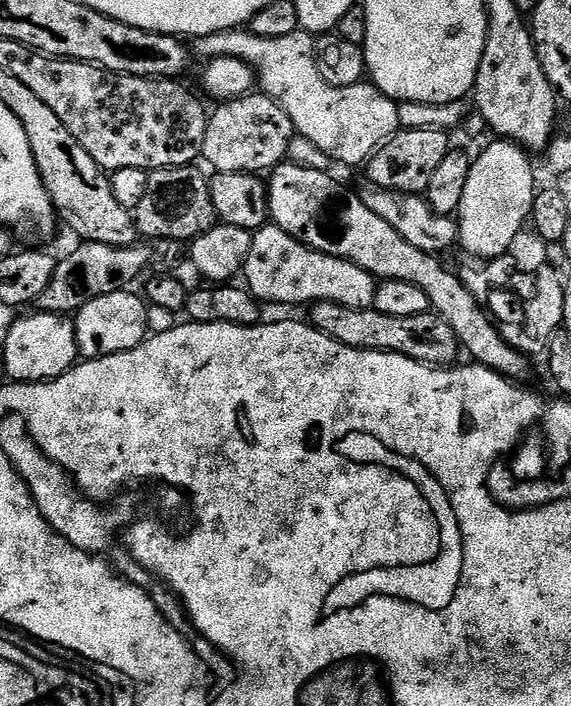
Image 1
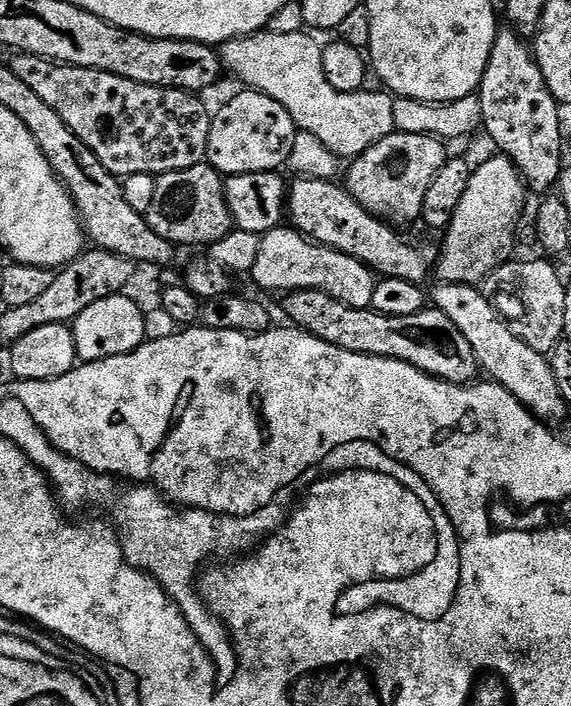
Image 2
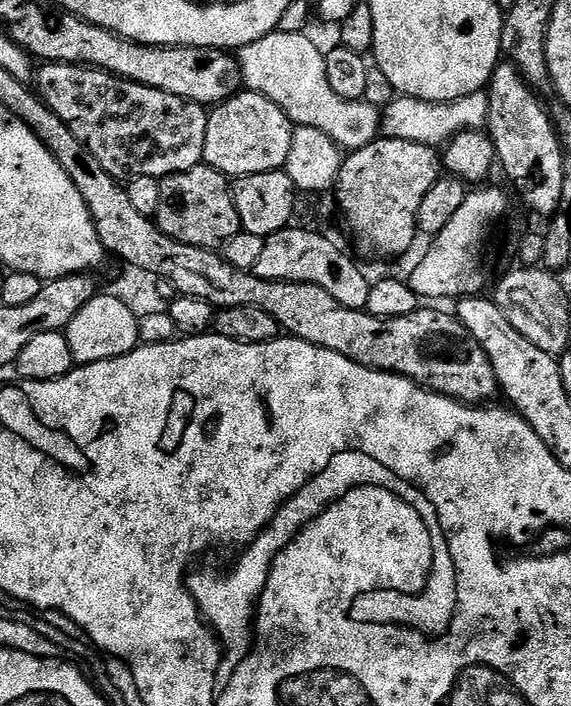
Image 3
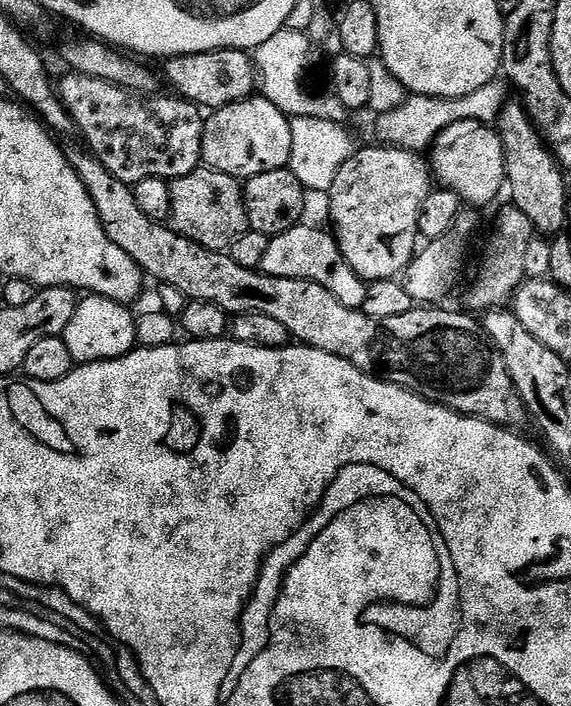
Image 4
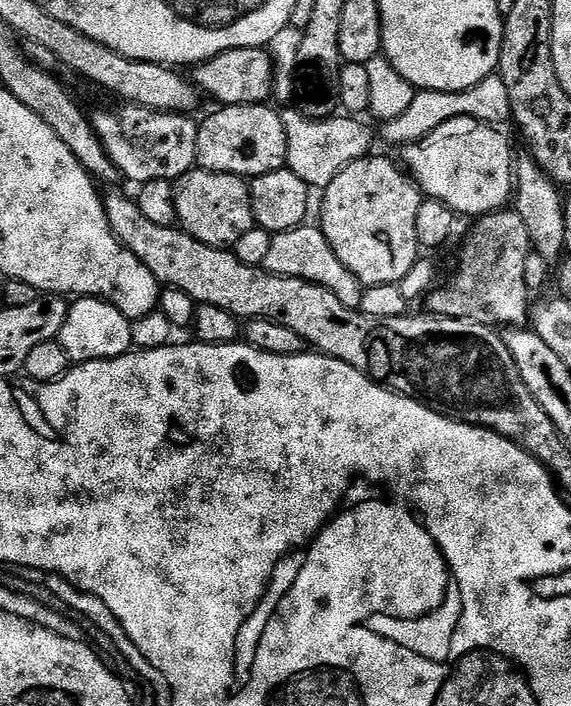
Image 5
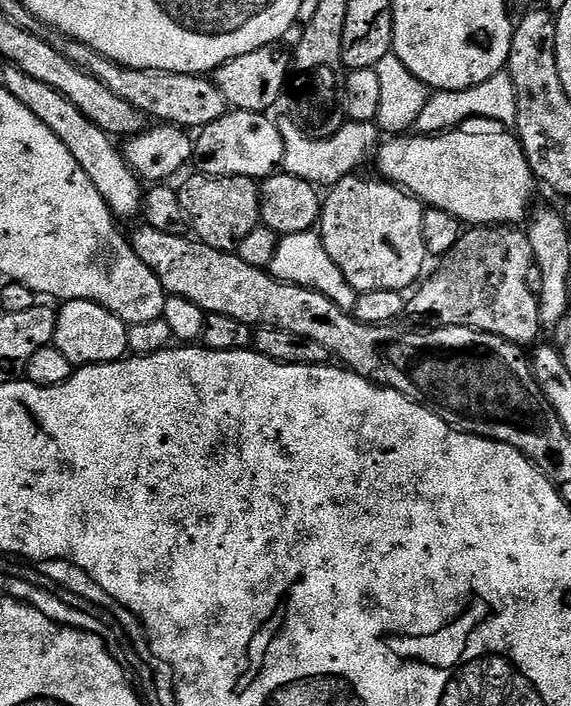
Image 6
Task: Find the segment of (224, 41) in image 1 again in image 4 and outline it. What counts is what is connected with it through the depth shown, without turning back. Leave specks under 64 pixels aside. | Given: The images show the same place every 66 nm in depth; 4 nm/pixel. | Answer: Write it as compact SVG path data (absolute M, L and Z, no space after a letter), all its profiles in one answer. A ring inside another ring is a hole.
M285 27L284 31L274 34L274 38L262 42L254 50L254 63L258 73L258 84L262 89L265 100L274 102L284 112L284 115L293 118L328 119L330 122L344 124L349 109L342 106L342 102L334 94L315 96L304 89L304 75L308 72L308 63L312 60L312 44L308 41L308 32L295 32Z

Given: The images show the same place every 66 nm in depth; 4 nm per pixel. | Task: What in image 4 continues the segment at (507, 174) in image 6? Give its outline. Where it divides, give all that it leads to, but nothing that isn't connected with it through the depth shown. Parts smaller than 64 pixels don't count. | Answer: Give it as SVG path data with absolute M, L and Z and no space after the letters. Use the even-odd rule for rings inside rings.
M463 120L454 122L454 126L446 126L432 143L430 172L443 187L458 194L465 205L490 203L506 188L504 151L499 132L479 120Z

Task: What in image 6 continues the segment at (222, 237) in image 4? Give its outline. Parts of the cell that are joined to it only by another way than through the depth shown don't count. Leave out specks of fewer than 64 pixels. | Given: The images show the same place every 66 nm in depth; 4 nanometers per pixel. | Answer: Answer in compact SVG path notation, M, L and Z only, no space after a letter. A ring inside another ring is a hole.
M192 174L184 185L179 185L178 191L195 239L211 248L235 253L242 238L246 238L250 230L261 227L260 189L261 185L257 181L245 176Z

